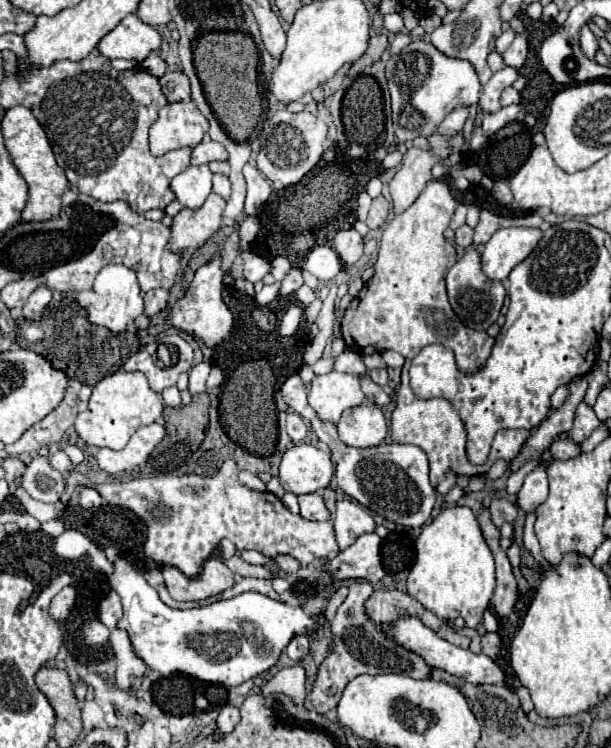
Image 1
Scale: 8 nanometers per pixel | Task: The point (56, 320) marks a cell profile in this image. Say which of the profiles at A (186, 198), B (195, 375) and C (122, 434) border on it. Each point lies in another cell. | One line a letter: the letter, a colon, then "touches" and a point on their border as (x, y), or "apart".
A: apart
B: apart
C: touches (107, 375)

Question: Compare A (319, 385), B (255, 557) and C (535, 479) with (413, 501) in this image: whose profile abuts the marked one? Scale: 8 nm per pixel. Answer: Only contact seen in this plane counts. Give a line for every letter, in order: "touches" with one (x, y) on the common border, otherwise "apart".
A: touches (316, 414)
B: apart
C: apart

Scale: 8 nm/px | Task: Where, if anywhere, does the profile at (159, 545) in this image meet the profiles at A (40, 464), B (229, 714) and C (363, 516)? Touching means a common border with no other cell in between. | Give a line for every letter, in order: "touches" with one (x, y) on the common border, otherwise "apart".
A: touches (64, 488)
B: apart
C: touches (335, 535)

